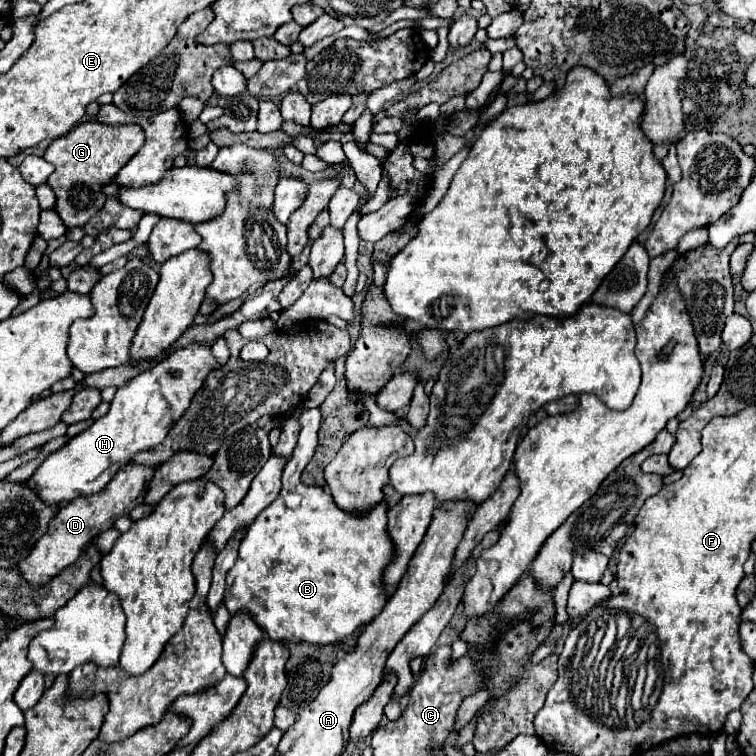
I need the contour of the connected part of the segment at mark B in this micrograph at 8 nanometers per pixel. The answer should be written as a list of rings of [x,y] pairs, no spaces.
[[[319,406],[305,408],[301,412],[301,434],[283,472],[283,490],[279,498],[249,526],[239,548],[239,558],[227,574],[227,590],[223,600],[229,612],[249,612],[271,640],[285,642],[295,636],[309,644],[333,644],[369,624],[383,610],[389,598],[383,586],[383,572],[393,562],[395,546],[387,534],[387,502],[383,500],[375,504],[367,514],[351,514],[341,510],[333,502],[331,494],[325,494],[317,486],[305,486],[299,482],[299,466],[307,466],[315,454],[321,418]]]

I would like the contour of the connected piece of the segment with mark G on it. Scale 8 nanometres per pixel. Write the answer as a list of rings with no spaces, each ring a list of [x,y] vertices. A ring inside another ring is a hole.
[[[89,120],[49,144],[43,158],[55,166],[55,172],[49,176],[47,184],[57,194],[55,210],[67,228],[89,222],[89,218],[97,214],[97,210],[101,210],[101,206],[105,204],[101,186],[113,182],[117,172],[137,154],[143,142],[145,134],[137,124],[105,126],[97,120]]]

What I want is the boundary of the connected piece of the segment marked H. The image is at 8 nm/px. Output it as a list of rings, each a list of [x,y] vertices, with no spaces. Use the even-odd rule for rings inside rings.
[[[191,342],[173,350],[163,362],[147,368],[121,386],[107,416],[95,420],[91,428],[71,438],[61,450],[49,454],[29,480],[29,486],[33,486],[33,490],[37,488],[41,500],[51,506],[65,506],[73,498],[101,492],[115,472],[131,462],[133,454],[155,448],[163,442],[165,434],[185,414],[193,396],[201,390],[205,378],[219,366],[221,364],[211,354],[211,344]]]

